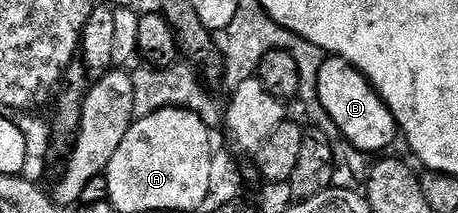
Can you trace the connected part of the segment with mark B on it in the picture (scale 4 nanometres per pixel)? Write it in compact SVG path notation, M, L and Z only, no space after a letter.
M327 56L320 67L318 83L319 99L323 107L336 123L341 136L350 140L362 153L378 153L386 149L399 136L398 124L389 107L382 102L382 97L370 86L370 80L352 63L342 57Z

